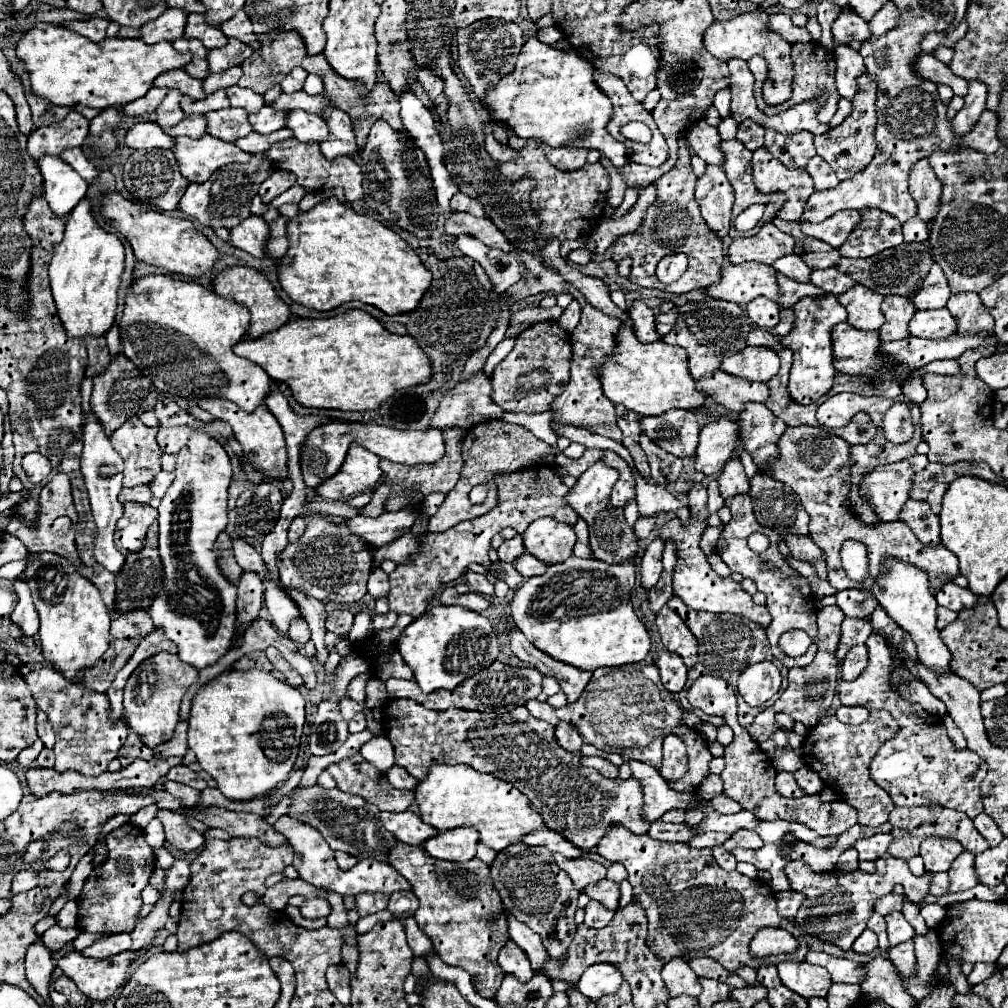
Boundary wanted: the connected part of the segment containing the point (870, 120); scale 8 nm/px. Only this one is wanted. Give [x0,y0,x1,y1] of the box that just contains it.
[815,73,875,179]

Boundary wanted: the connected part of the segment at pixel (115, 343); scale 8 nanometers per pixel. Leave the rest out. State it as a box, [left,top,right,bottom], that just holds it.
[105,325,121,357]

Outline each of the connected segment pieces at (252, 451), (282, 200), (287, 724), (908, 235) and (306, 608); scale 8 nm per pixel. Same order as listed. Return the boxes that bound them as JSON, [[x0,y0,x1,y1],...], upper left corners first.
[[197,397,287,479],[269,185,305,207],[189,669,305,801],[903,217,927,243],[285,589,329,665]]

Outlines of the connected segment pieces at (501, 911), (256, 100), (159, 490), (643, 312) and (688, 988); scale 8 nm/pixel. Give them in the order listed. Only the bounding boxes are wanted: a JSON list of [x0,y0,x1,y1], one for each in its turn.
[[389,843,509,999],[225,85,265,113],[151,471,175,497],[629,301,661,343],[663,959,701,997]]

